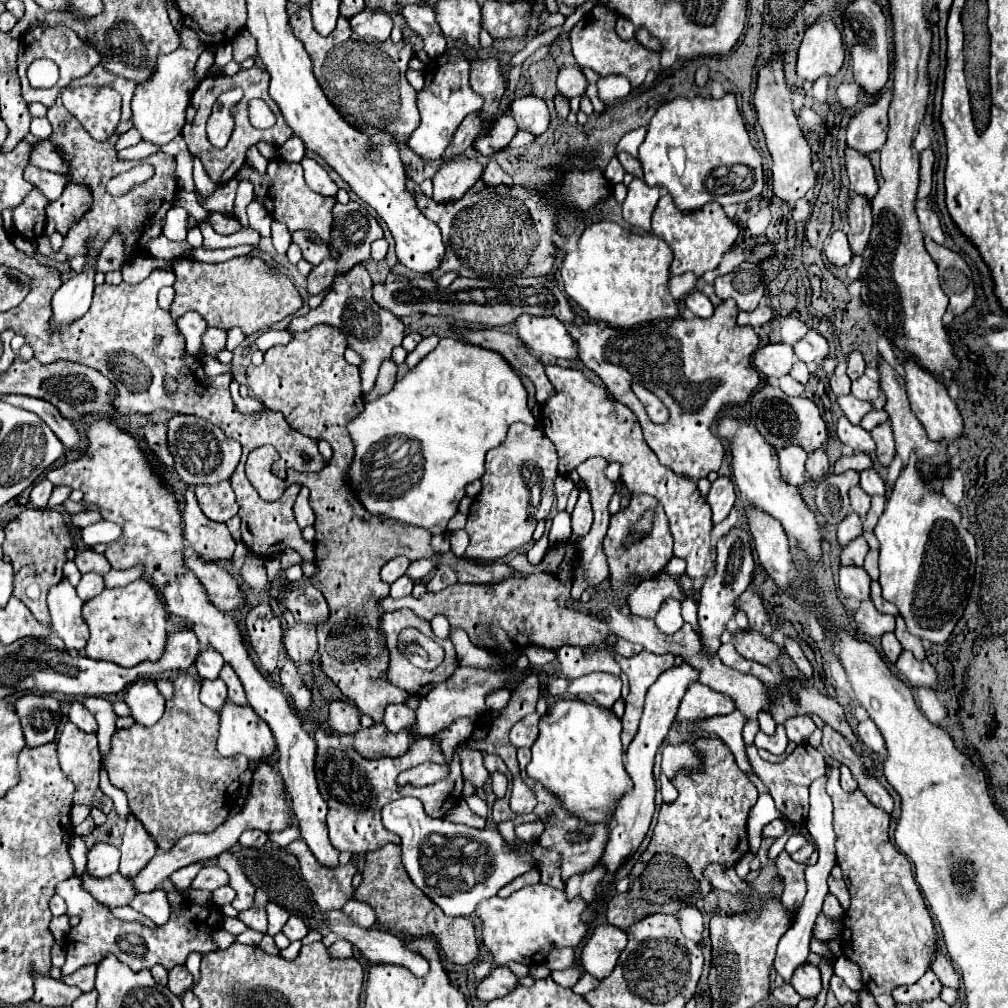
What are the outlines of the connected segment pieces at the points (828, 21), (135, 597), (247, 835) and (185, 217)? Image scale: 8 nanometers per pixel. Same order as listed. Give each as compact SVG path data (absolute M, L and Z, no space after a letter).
M831 17L817 19L803 35L797 59L797 75L817 81L823 75L837 75L845 49L841 31Z
M139 579L129 583L127 587L119 587L119 589L103 589L101 595L93 597L91 601L87 601L83 605L83 617L89 625L91 637L87 641L87 657L91 659L103 659L103 661L113 661L119 663L123 667L133 667L141 661L157 661L163 655L163 647L165 647L165 617L167 611L163 607L163 603L157 597L157 591L153 589L151 583Z
M247 829L247 831L243 831L243 835L239 837L239 843L241 843L243 847L263 847L267 839L269 839L267 833L263 833L263 831L259 831L259 829Z
M175 205L165 215L163 235L171 241L185 241L187 239L187 221L189 221L189 213L183 207Z

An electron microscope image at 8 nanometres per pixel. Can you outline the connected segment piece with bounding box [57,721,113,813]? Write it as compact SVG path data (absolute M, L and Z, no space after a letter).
M71 721L65 723L63 733L59 737L57 743L57 753L59 753L59 763L63 773L73 781L75 785L75 793L73 793L73 803L79 805L87 805L87 807L99 807L101 811L109 813L113 809L113 799L107 797L101 787L99 787L99 769L101 769L101 755L99 755L99 741L97 741L97 733L87 733L81 731L77 725L73 725Z

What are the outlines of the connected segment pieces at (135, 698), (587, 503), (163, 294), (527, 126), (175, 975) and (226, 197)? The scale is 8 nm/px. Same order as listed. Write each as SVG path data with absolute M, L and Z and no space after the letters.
M137 679L127 687L125 703L131 707L131 717L145 727L155 725L165 711L165 697L153 679Z
M587 485L579 487L579 501L575 505L575 511L571 515L571 523L573 523L573 533L583 537L589 533L591 523L593 523L593 509L591 509L591 497L589 497L589 489Z
M172 286L161 289L158 295L159 307L168 311L174 300L174 296L175 296L175 291Z
M535 95L517 97L503 113L511 115L517 121L517 127L521 131L529 131L533 135L541 135L549 125L547 105L543 99Z
M185 965L173 967L173 969L169 971L169 983L167 983L167 987L169 987L175 995L185 993L187 989L191 989L191 985L193 985L193 975L187 971Z
M231 179L223 185L219 185L215 189L215 193L207 199L207 203L203 205L207 211L221 211L227 215L233 215L234 201L238 182Z

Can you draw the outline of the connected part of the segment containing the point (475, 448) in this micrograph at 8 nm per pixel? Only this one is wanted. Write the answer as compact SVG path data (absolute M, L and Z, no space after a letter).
M445 337L387 395L367 403L365 411L349 423L357 449L349 481L373 515L399 519L423 527L433 535L445 533L449 519L457 513L457 505L465 495L465 485L483 475L487 451L497 447L505 439L509 425L517 421L535 425L535 417L527 407L527 389L517 371L491 349Z

